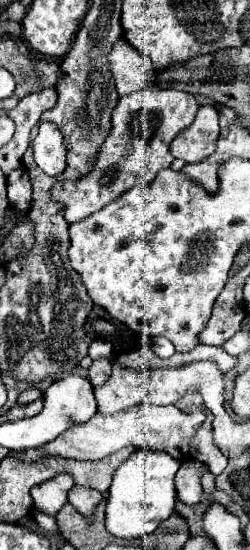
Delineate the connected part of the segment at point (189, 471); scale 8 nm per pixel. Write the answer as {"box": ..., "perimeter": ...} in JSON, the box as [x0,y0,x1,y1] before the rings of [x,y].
{"box":[175,461,203,505],"perimeter":[[[187,461],[181,465],[177,477],[175,477],[175,485],[177,485],[177,495],[181,501],[195,505],[201,501],[201,479],[197,475],[197,471],[201,471],[203,465],[197,461]]]}

